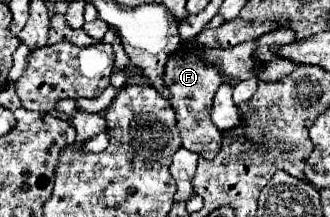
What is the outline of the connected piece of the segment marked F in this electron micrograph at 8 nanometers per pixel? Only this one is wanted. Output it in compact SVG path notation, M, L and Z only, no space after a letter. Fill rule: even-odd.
M181 43L177 53L173 53L173 57L169 57L169 61L167 61L165 87L171 91L169 101L177 115L177 127L179 127L179 133L183 139L183 147L205 159L215 157L219 153L221 141L223 141L221 131L213 125L213 121L209 117L213 95L221 83L223 83L223 77L221 77L219 69L215 65L203 61L201 53L197 51L197 43Z

